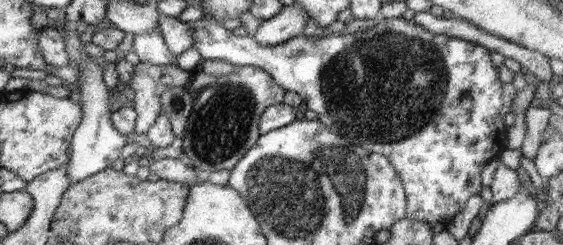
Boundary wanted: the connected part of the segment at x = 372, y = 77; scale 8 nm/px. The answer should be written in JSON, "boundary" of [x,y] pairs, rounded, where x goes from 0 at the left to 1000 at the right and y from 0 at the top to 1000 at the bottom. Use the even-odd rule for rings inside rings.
{"boundary":[[[361,69],[353,86],[334,94],[341,106],[345,131],[345,196],[352,204],[357,245],[387,241],[401,249],[416,269],[430,273],[458,273],[465,290],[478,294],[478,306],[492,331],[494,351],[506,371],[526,376],[538,408],[538,424],[565,469],[577,514],[586,518],[586,535],[600,535],[600,551],[615,551],[615,567],[629,567],[629,584],[643,592],[657,620],[671,620],[677,633],[689,641],[698,665],[700,690],[705,690],[707,714],[712,718],[714,747],[721,767],[725,812],[725,886],[728,894],[742,894],[762,910],[773,935],[787,927],[789,914],[799,902],[808,878],[813,878],[824,853],[826,829],[838,796],[853,792],[853,698],[856,682],[874,657],[892,608],[899,608],[899,510],[895,510],[895,469],[902,461],[902,420],[909,429],[909,404],[917,400],[918,359],[913,339],[892,339],[885,314],[886,282],[877,282],[874,249],[870,249],[870,216],[863,192],[838,176],[838,167],[794,151],[792,143],[774,143],[764,135],[746,106],[737,106],[735,86],[718,86],[710,73],[680,73],[671,86],[671,102],[664,102],[659,118],[638,122],[629,139],[607,131],[593,139],[586,151],[522,151],[494,184],[490,192],[472,192],[471,180],[456,176],[442,143],[432,151],[416,143],[405,127],[391,90],[384,90],[377,73]]]}

